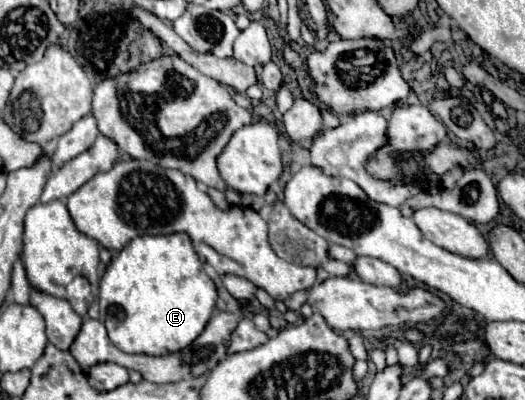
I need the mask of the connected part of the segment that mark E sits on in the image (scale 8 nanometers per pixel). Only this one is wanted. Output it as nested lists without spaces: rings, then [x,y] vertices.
[[[187,234],[167,236],[137,236],[107,264],[99,282],[99,308],[101,320],[109,332],[111,342],[129,354],[163,356],[187,348],[205,328],[217,302],[213,280],[205,274],[203,262],[193,250]]]

